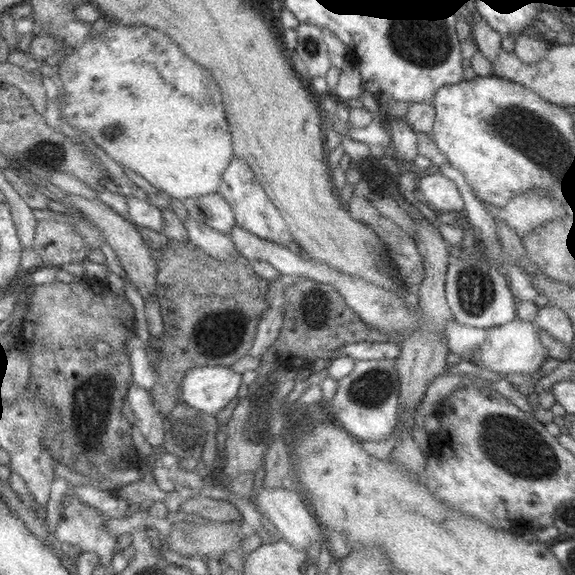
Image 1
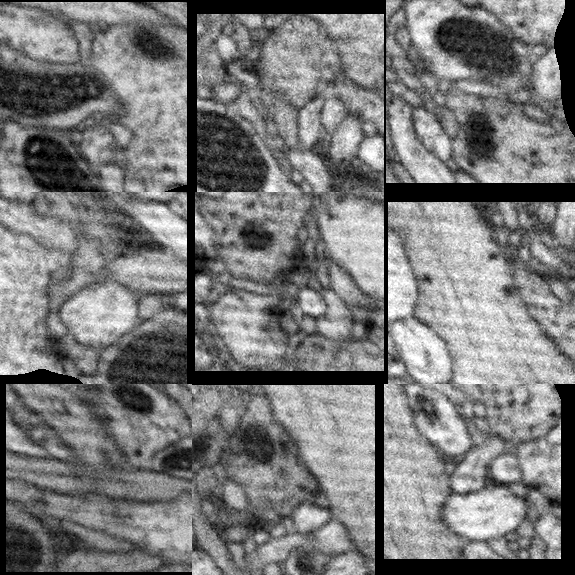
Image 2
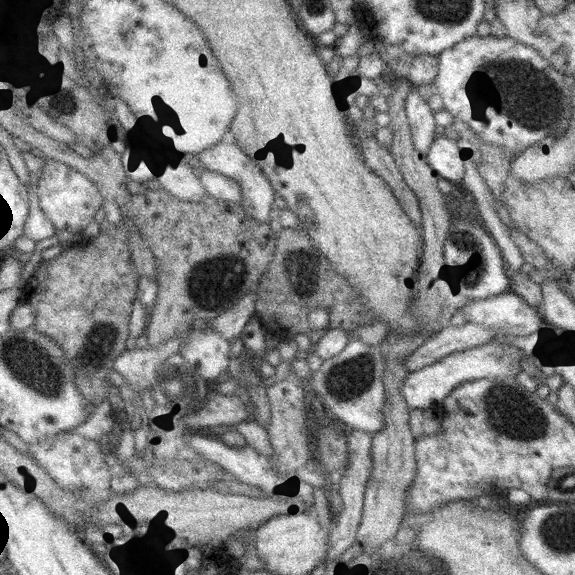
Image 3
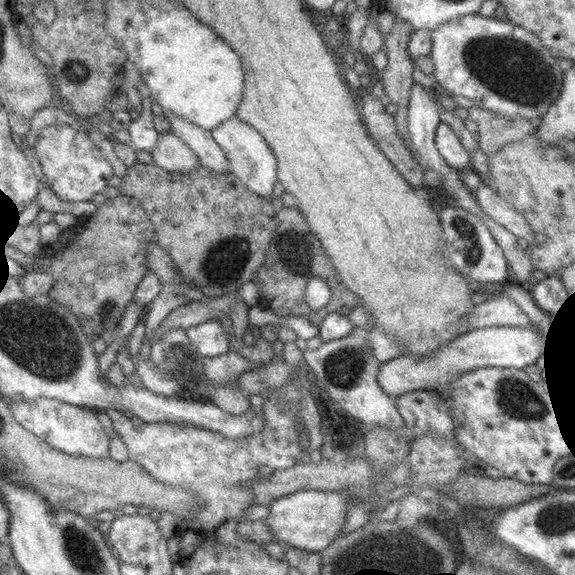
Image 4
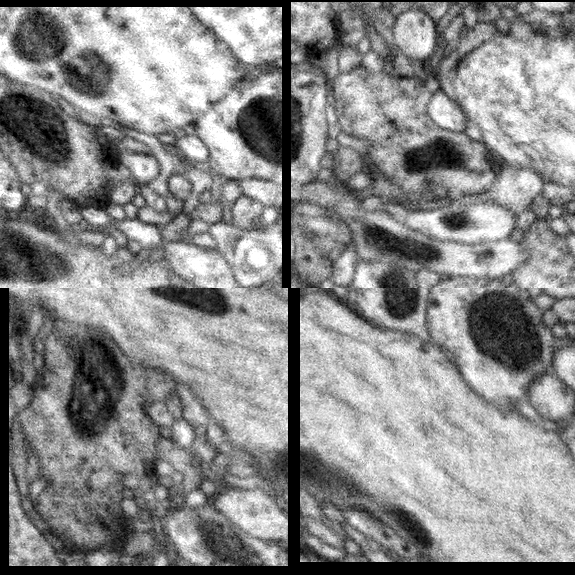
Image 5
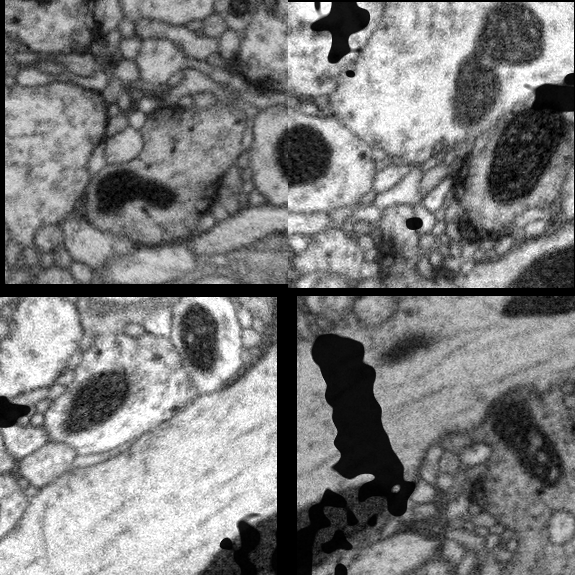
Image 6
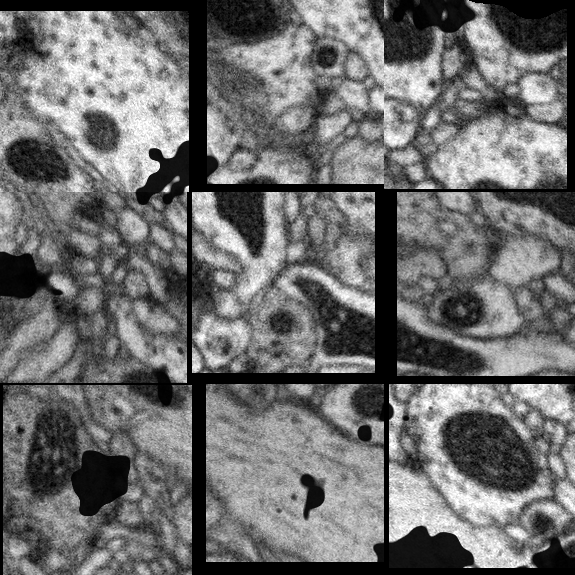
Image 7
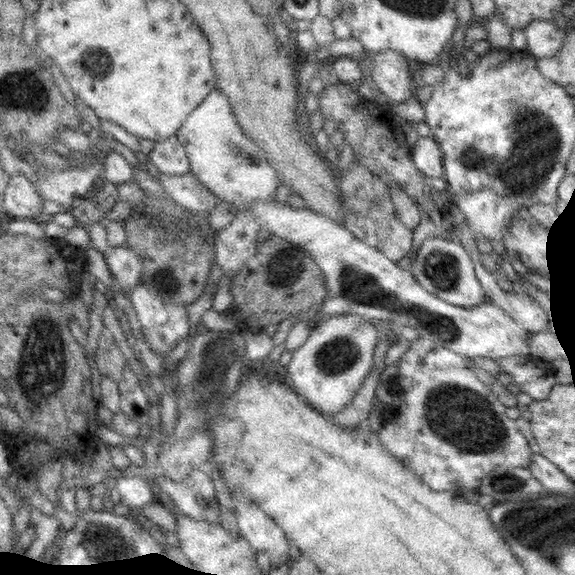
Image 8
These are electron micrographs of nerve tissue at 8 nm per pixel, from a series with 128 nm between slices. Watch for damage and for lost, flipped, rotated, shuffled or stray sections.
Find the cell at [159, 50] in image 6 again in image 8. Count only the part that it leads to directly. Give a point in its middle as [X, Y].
[390, 75]

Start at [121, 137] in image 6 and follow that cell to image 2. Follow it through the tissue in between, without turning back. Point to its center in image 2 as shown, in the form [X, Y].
[427, 129]

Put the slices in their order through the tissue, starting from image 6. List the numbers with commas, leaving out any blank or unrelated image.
6, 5, 7, 8, 1, 3, 4, 2

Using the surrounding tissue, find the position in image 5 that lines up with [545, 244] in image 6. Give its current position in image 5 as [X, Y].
[26, 218]

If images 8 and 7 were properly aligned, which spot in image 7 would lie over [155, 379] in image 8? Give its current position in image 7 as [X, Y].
[175, 439]

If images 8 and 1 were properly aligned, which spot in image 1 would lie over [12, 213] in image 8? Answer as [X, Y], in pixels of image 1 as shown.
[43, 259]

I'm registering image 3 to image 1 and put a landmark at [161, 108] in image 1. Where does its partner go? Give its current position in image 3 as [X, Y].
[162, 64]

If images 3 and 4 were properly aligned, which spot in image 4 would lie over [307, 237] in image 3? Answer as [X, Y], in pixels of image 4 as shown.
[309, 217]

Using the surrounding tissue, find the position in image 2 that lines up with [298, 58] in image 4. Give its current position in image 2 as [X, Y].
[471, 253]

